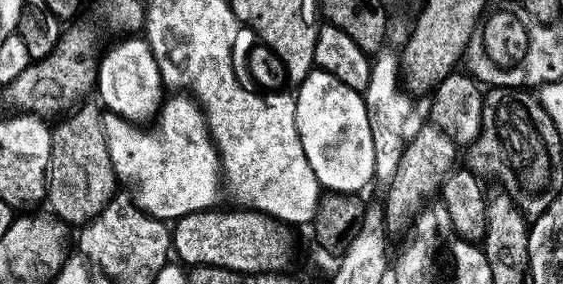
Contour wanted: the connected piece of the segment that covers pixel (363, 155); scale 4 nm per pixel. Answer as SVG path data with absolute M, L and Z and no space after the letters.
M314 69L296 88L297 124L299 133L306 144L322 147L329 159L337 163L314 162L315 177L322 188L329 193L340 193L353 197L369 182L374 182L373 166L379 158L371 137L371 125L367 117L365 96L349 83L344 83L337 75L329 71Z

